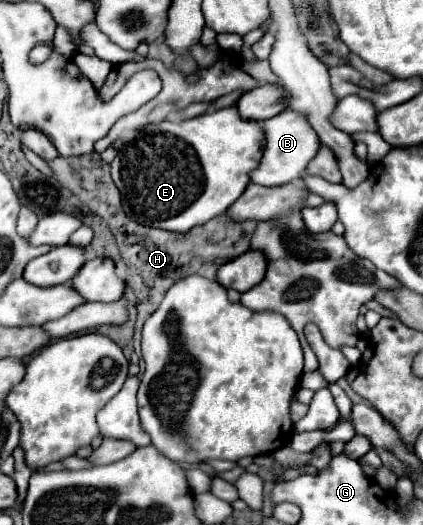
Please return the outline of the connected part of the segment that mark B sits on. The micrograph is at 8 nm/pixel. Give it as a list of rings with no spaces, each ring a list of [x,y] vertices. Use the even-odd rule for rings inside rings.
[[[286,109],[278,115],[266,119],[262,125],[266,131],[266,149],[264,149],[258,169],[252,171],[252,183],[264,185],[264,187],[276,187],[276,185],[284,185],[294,179],[300,179],[306,171],[306,165],[318,153],[318,147],[320,147],[318,135],[310,125],[308,115]]]

